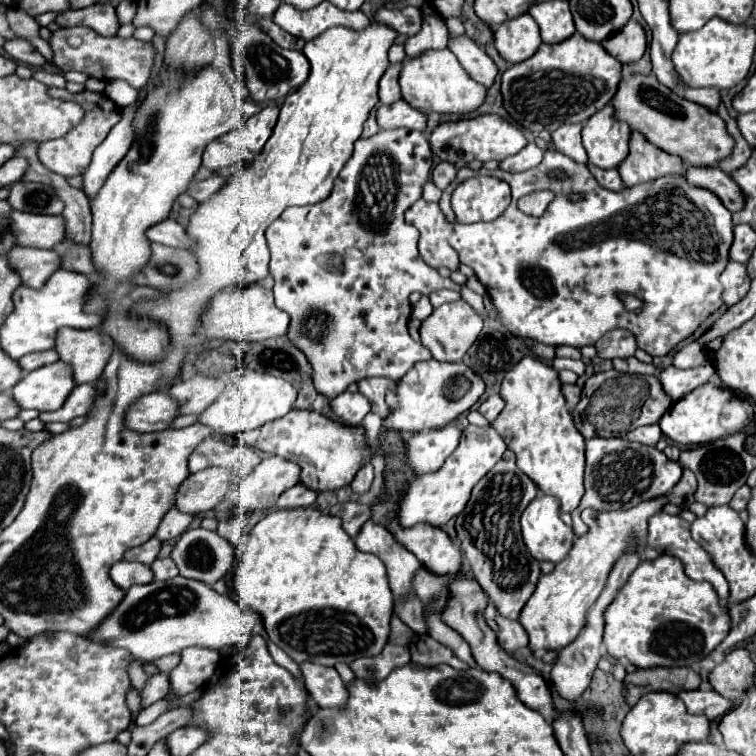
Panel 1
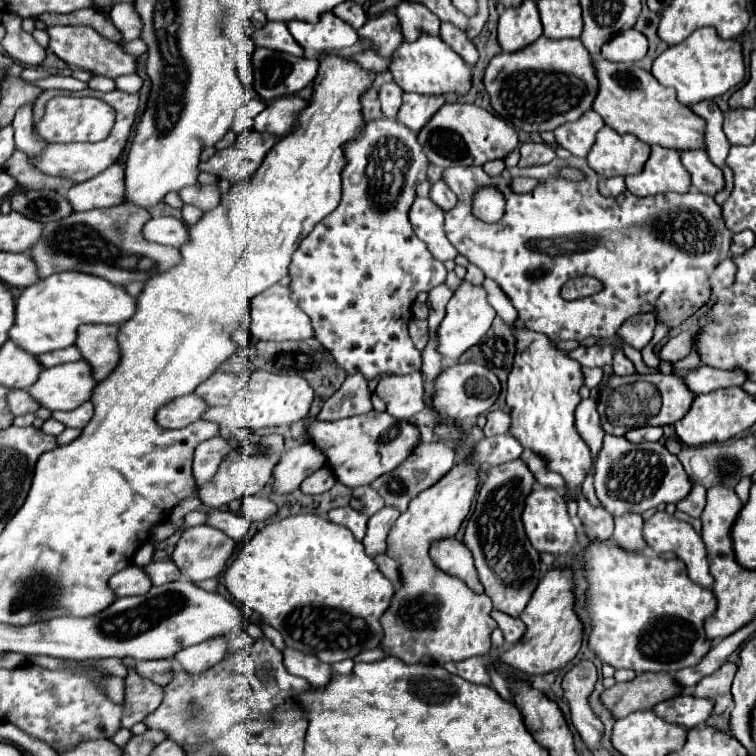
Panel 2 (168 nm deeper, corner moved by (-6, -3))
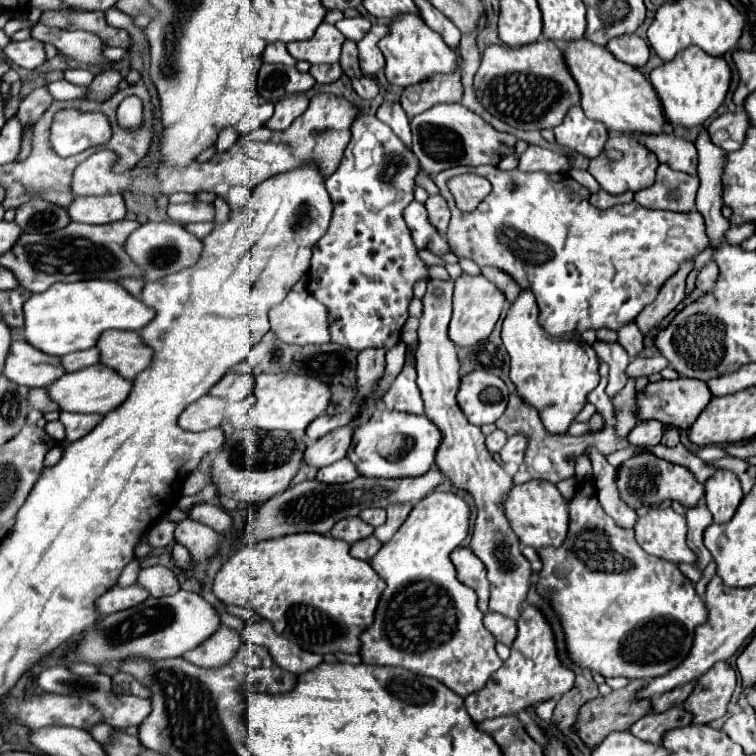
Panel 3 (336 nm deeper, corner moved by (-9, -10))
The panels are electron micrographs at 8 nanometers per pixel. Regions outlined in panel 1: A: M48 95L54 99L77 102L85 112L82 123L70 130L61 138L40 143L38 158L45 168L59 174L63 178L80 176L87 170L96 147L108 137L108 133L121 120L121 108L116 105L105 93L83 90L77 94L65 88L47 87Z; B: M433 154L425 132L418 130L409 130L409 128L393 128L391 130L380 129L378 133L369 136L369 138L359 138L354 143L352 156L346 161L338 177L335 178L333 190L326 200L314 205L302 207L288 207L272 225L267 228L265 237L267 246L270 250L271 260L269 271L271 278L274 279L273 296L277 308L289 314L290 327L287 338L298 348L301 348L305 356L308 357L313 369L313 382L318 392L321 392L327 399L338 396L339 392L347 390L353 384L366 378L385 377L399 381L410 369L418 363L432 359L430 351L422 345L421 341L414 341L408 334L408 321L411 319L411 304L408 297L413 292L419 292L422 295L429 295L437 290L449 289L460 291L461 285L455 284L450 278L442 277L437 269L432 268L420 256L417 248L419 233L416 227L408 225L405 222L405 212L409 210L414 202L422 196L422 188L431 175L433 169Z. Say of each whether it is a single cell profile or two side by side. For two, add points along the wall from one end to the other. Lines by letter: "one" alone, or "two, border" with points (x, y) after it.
A: one
B: one

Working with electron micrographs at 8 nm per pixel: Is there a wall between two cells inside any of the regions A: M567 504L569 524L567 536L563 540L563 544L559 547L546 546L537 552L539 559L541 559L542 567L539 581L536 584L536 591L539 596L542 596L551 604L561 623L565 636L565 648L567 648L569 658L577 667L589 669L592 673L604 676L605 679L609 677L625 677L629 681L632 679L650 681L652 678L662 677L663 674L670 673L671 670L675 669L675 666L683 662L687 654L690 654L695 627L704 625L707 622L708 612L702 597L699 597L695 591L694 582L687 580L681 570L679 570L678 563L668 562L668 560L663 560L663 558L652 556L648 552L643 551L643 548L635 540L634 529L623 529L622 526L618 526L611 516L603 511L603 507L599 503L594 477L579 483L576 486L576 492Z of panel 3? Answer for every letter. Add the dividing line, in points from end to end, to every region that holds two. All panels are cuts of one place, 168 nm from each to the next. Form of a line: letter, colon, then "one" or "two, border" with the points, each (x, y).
A: one

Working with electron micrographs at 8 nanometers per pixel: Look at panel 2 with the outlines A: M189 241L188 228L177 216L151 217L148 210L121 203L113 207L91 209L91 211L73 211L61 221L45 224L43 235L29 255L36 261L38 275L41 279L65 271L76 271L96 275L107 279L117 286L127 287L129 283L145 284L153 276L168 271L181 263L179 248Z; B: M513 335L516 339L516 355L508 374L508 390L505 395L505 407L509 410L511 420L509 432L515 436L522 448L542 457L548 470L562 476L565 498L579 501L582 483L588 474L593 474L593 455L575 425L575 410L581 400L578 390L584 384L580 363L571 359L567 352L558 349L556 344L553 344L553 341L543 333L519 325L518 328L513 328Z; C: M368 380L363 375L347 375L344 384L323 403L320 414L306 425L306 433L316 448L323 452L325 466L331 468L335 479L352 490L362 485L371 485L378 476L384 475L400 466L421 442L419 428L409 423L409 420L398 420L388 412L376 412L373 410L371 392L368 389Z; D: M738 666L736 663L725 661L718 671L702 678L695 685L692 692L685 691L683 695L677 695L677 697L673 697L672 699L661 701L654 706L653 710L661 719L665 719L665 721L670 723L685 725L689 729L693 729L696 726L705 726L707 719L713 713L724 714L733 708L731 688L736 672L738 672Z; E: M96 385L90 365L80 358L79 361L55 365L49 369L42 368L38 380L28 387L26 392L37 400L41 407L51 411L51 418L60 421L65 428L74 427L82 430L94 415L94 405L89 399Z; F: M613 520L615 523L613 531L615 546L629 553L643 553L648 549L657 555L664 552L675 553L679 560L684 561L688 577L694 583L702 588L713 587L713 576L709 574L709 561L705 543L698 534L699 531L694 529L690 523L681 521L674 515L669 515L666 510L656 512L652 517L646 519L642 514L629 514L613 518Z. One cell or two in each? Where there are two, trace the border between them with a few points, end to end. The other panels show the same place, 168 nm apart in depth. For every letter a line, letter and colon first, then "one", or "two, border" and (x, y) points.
A: two, border (151, 217), (142, 226), (141, 233), (143, 236), (147, 240), (178, 248)
B: one
C: two, border (373, 410), (366, 414), (348, 416), (336, 420), (314, 419)
D: two, border (690, 692), (698, 697), (709, 698), (714, 704), (713, 712)
E: two, border (88, 400), (74, 408), (52, 412)
F: two, border (645, 519), (642, 525), (642, 534), (644, 542), (649, 548)

